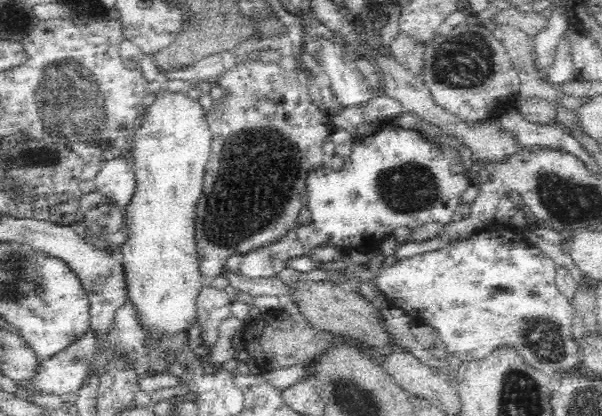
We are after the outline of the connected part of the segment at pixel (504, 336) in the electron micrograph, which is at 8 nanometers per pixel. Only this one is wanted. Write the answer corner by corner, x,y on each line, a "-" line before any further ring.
498,228
498,230
488,230
488,232
480,232
474,234
468,240
457,240
445,244
443,248
433,249
430,252
424,252
405,260
393,260
378,270
378,283
380,289
386,296
387,300
396,307
402,308
404,312
412,317
420,317
422,323
428,324
434,330
439,332
440,337
447,343
447,351
455,354
460,359
469,359
472,357
481,357
490,352
492,348
502,343
514,343
519,348
520,353
524,355
526,363
532,367
544,371
548,375
559,375
564,371
576,369
582,356
581,342
575,336
573,327
575,326
575,310
572,306
571,299
566,296
555,283
555,264
552,258
538,252
532,247
532,244
526,238
526,234
522,231
512,232
506,228

